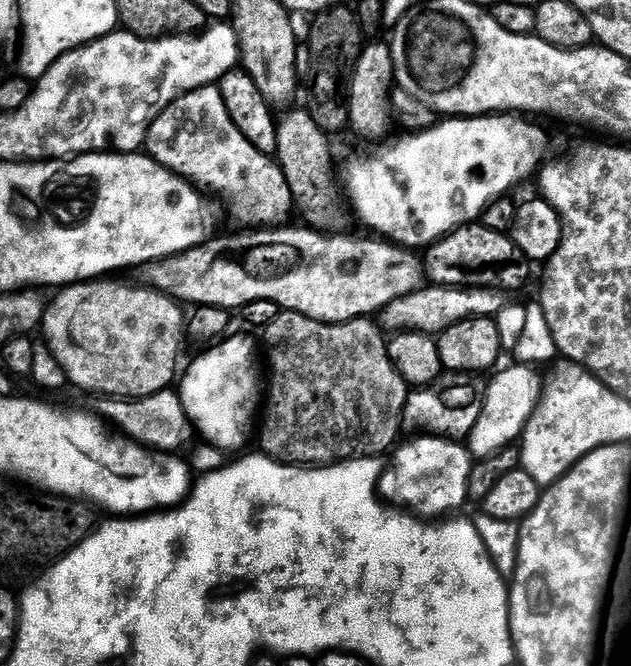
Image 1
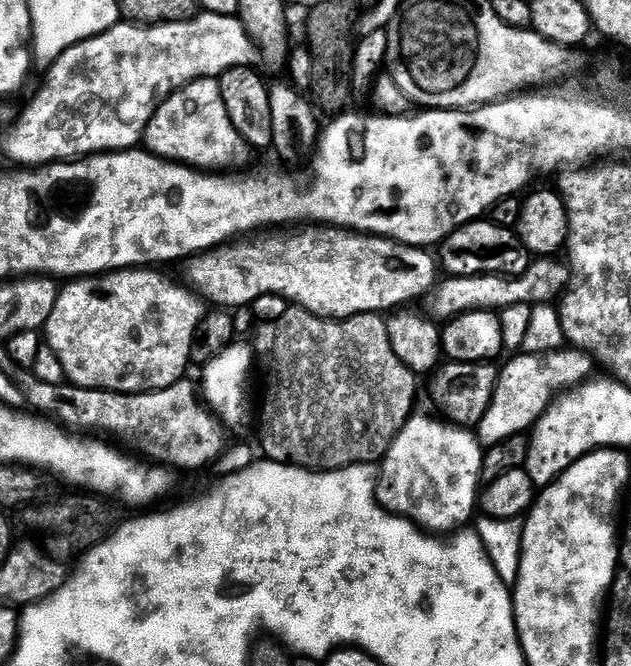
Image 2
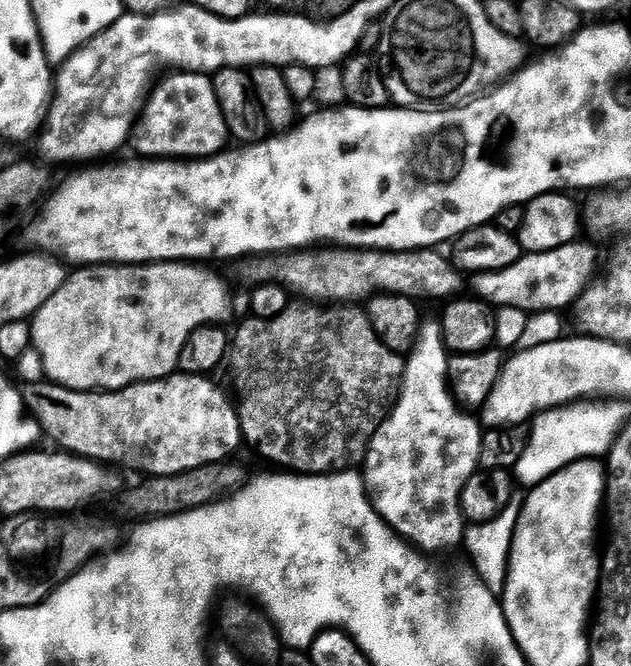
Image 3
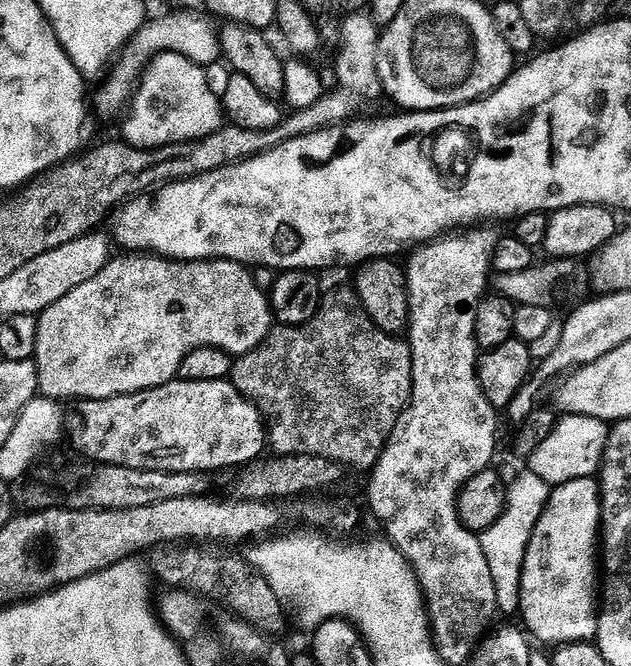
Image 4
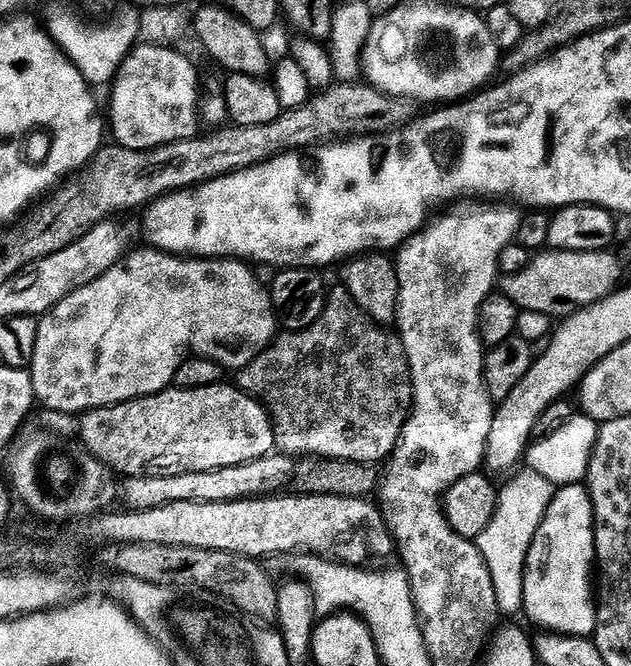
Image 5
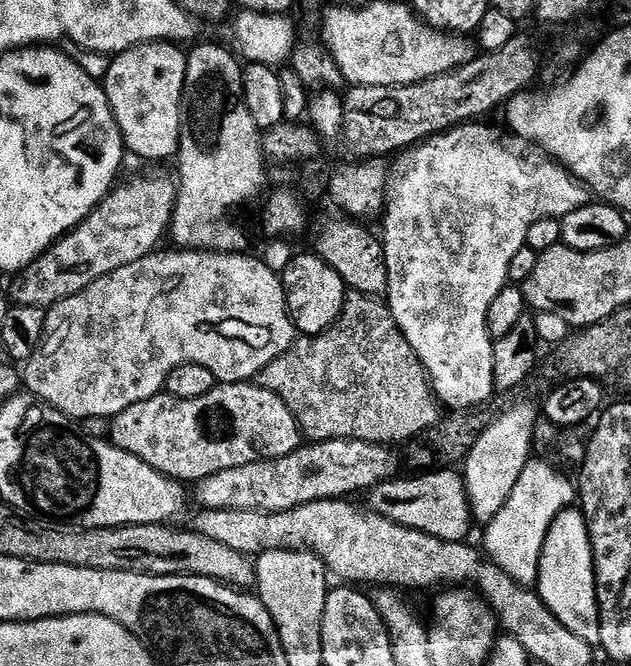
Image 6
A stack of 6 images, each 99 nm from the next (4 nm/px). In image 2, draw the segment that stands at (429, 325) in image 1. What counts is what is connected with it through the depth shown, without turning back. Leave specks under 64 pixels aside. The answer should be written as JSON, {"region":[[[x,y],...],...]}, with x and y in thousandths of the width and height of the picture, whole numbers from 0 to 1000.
{"region":[[[856,387],[826,414],[748,414],[707,419],[693,431],[686,476],[708,483],[734,468],[750,465],[797,465],[821,456],[862,456],[878,441],[878,432],[895,411],[895,402],[880,389]]]}

